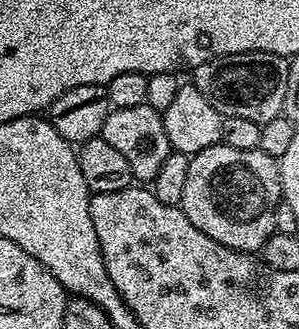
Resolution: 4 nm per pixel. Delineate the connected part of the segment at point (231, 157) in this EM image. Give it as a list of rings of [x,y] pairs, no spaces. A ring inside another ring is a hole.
[[[218,144],[211,148],[203,148],[203,152],[192,155],[187,168],[187,184],[183,188],[182,212],[203,232],[203,236],[211,236],[219,244],[232,250],[240,250],[242,254],[253,254],[267,244],[267,240],[275,232],[275,208],[283,200],[281,192],[281,167],[278,159],[267,156],[262,150],[243,152],[240,148],[231,148]]]

